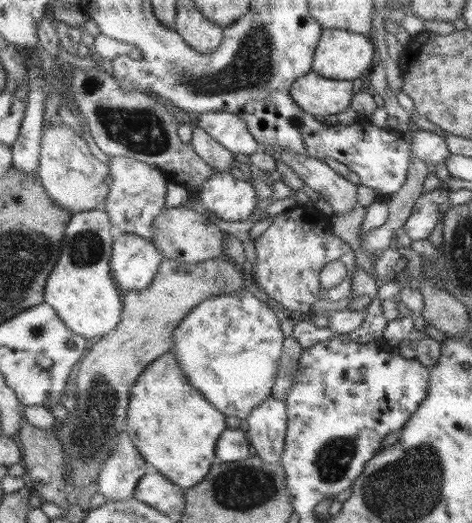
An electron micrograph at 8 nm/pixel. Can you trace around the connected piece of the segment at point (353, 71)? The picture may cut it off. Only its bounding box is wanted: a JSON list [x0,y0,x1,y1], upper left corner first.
[313,29,377,81]

